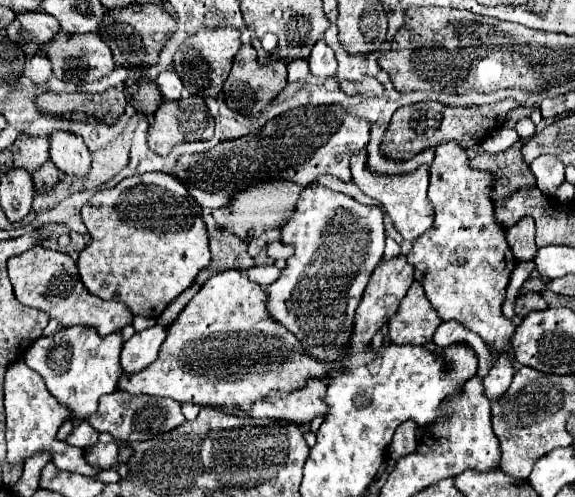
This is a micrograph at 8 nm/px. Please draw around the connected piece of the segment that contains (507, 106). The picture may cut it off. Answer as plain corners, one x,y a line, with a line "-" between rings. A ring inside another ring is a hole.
504,100
488,106
472,106
472,108
444,106
440,102
420,102
412,106
402,106
394,112
394,118
382,138
380,148
382,148
382,154
390,154
394,162
410,160
418,152
440,146
442,142
458,142
458,146
470,148
482,142
486,136
490,136
504,122
506,112
516,106
520,106
520,102
514,102
514,100

